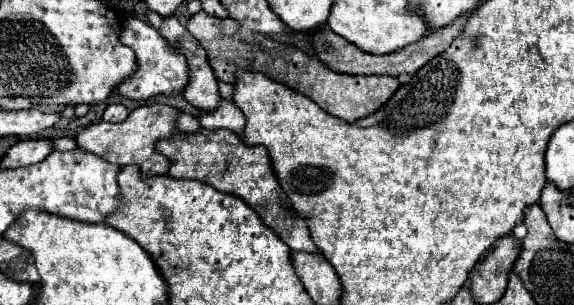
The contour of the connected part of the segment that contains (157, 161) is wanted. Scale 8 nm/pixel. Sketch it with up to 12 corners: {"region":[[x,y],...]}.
{"region":[[145,105],[121,123],[87,125],[77,147],[143,177],[171,165],[155,151],[179,111]]}

